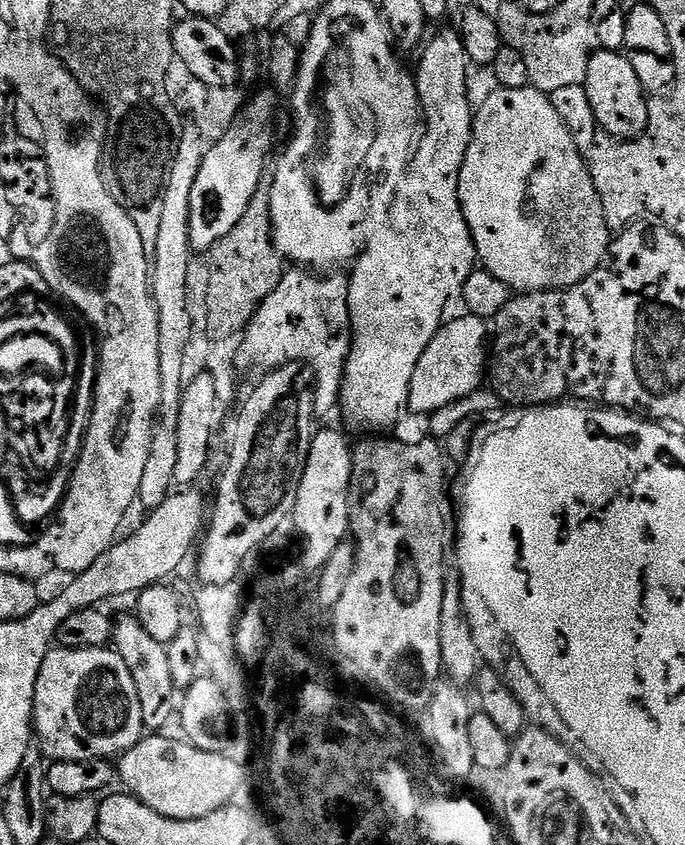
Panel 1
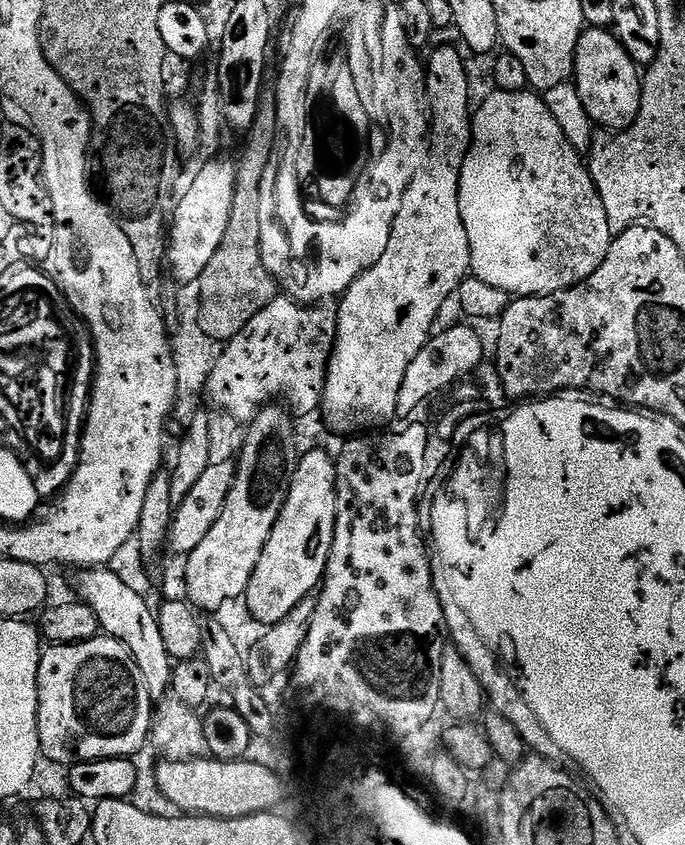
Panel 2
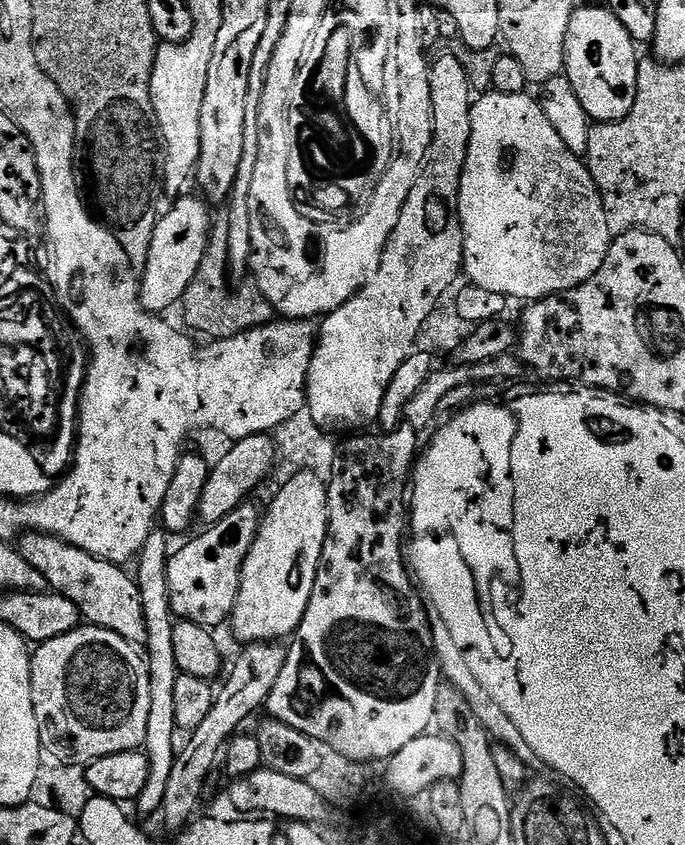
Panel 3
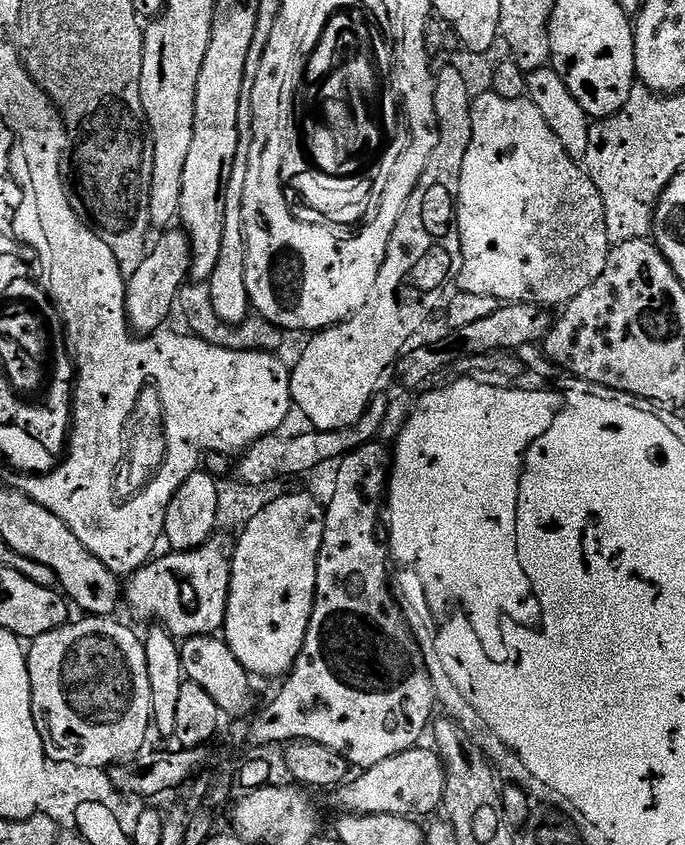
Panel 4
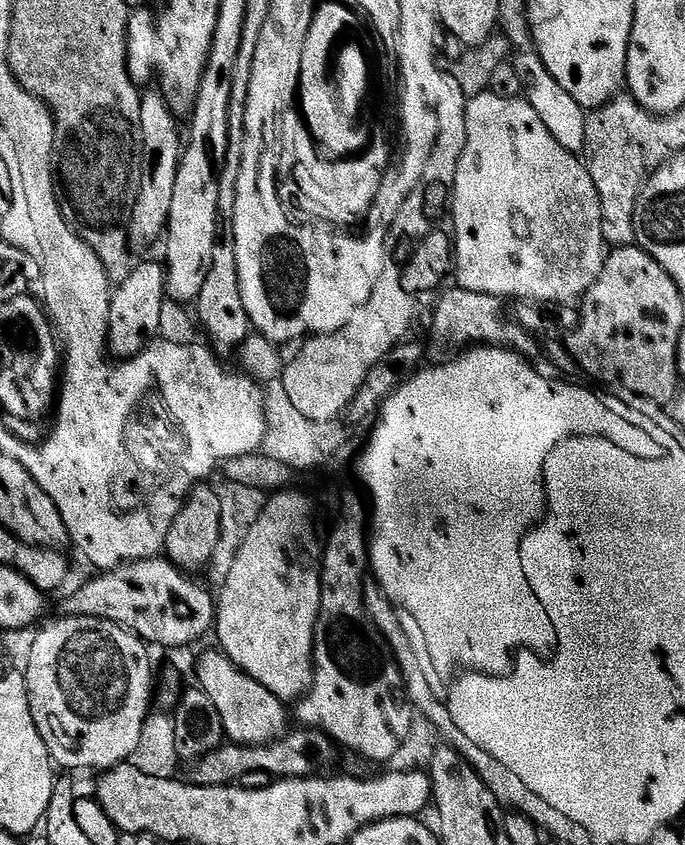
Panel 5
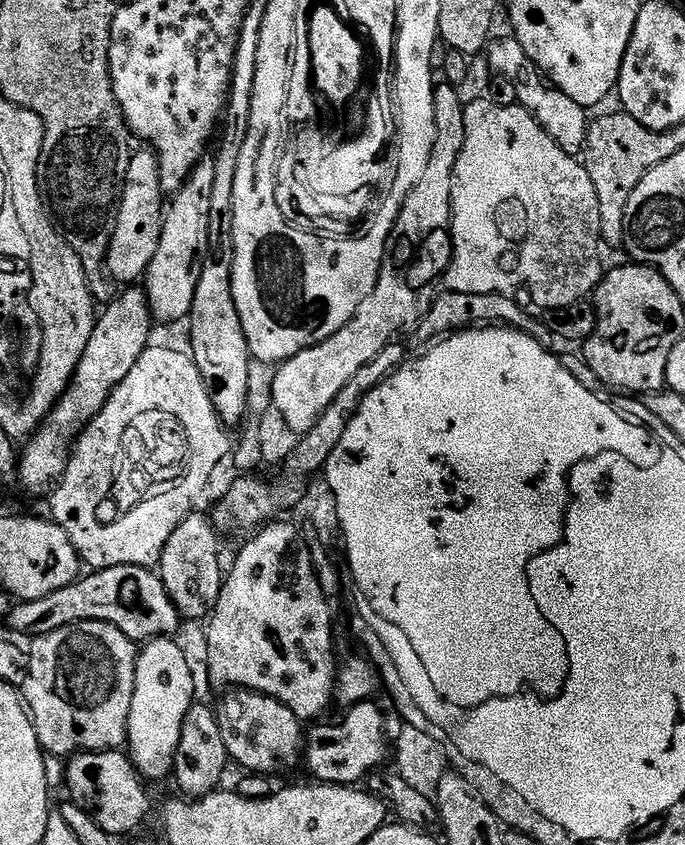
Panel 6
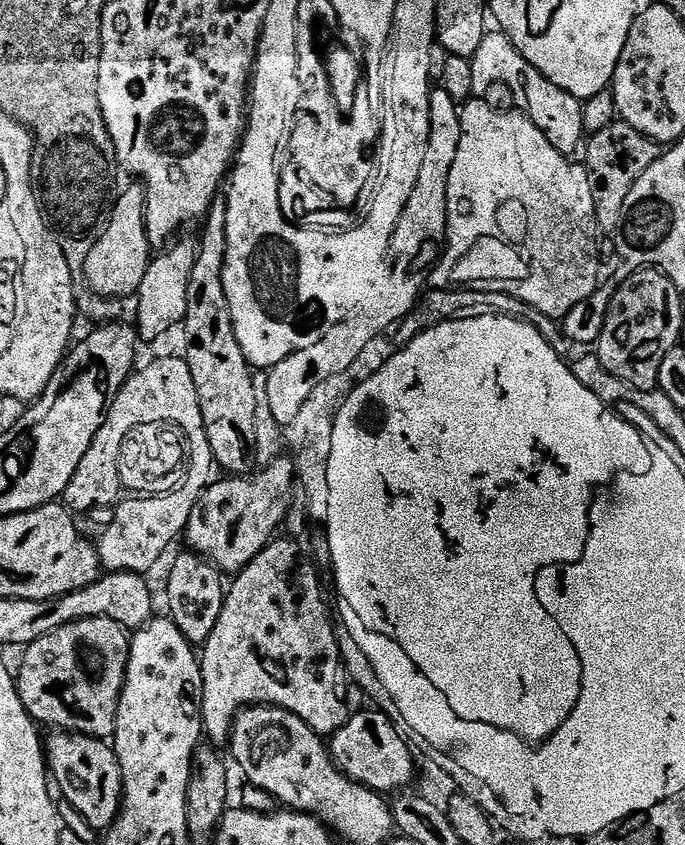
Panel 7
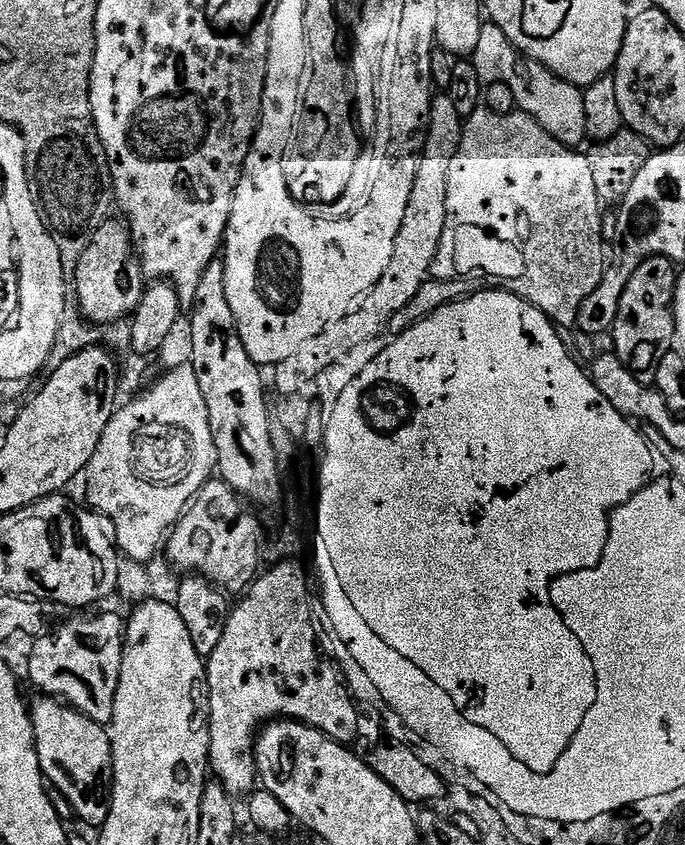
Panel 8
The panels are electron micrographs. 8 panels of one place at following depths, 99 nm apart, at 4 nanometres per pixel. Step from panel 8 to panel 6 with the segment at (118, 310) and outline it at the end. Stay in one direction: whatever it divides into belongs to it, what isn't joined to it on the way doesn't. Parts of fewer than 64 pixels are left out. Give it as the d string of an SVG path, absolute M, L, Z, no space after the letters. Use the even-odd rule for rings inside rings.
M133 151L130 158L116 229L108 247L107 273L124 286L135 285L139 281L136 279L139 276L141 279L147 273L150 262L154 262L154 253L158 251L158 242L162 238L164 225L166 193L160 181L160 163L155 152L144 151Z

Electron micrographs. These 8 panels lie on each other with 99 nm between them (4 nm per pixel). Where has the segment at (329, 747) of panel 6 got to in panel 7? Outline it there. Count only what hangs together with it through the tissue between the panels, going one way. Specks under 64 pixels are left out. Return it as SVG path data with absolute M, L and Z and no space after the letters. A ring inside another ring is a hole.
M383 710L375 711L349 715L346 726L330 737L330 755L345 776L365 784L374 792L396 794L407 789L411 780L413 783L417 779L418 760L412 757L407 742L400 737L401 729L392 717Z

